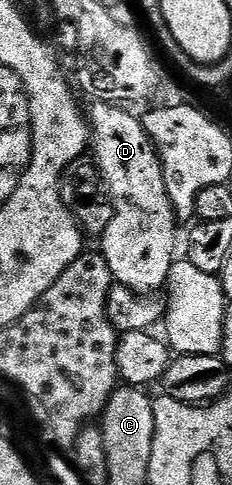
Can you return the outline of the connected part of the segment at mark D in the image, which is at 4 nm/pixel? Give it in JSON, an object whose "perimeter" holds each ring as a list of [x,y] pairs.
{"perimeter":[[[96,102],[91,106],[93,108],[87,109],[86,112],[86,119],[90,125],[90,152],[96,155],[94,163],[100,169],[100,178],[104,181],[104,186],[108,189],[108,198],[112,202],[112,217],[104,235],[99,237],[99,251],[106,258],[112,271],[113,281],[117,285],[141,294],[159,293],[167,285],[168,275],[178,256],[176,253],[178,217],[166,194],[166,184],[156,148],[152,145],[152,139],[146,134],[143,123],[137,117],[135,120],[124,109],[127,107],[117,106],[112,102]]]}

